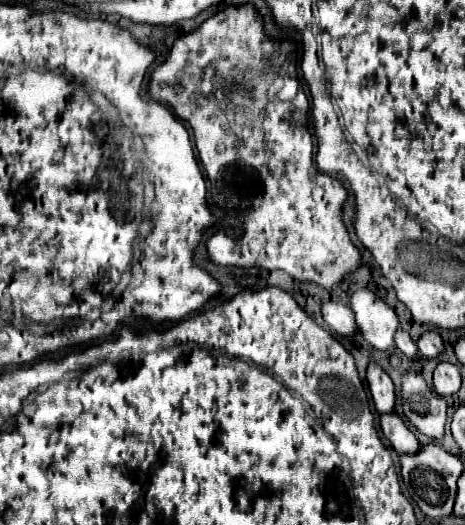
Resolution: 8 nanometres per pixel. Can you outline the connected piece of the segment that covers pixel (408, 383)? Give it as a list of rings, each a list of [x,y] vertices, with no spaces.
[[[404,374],[400,404],[404,416],[428,438],[440,442],[446,426],[446,398],[436,396],[418,374]]]

